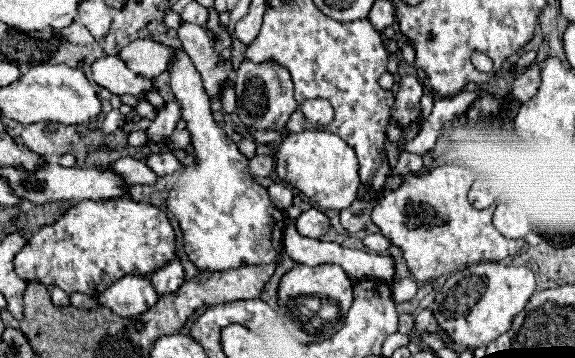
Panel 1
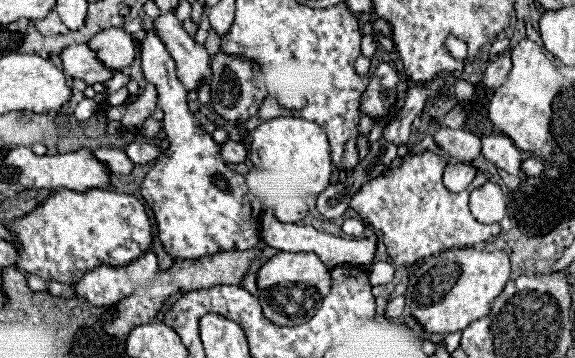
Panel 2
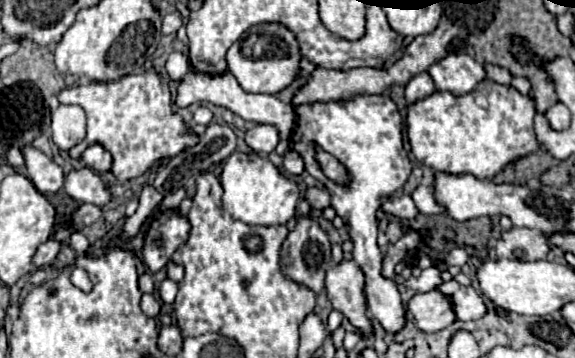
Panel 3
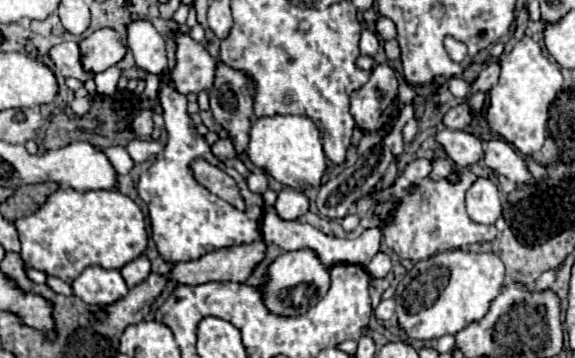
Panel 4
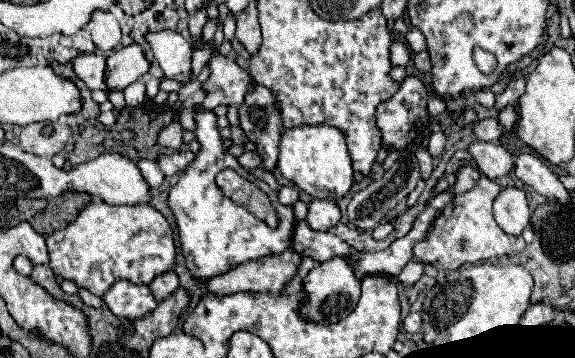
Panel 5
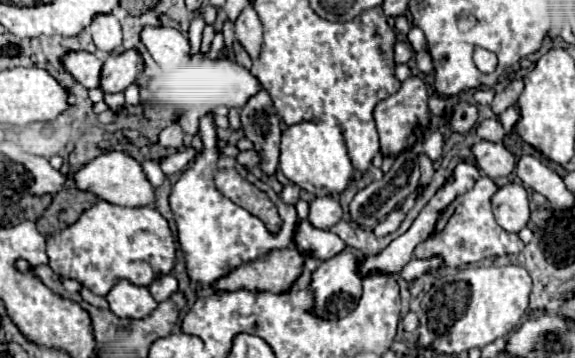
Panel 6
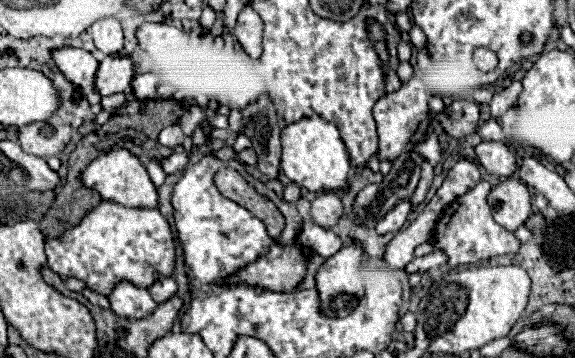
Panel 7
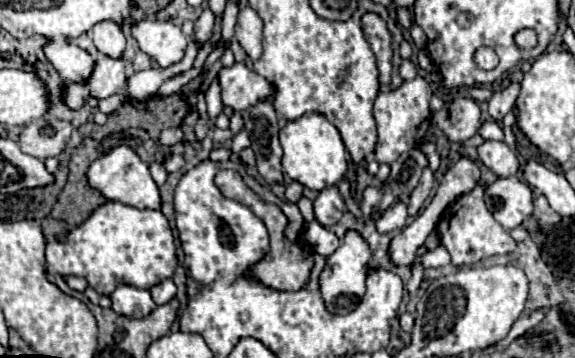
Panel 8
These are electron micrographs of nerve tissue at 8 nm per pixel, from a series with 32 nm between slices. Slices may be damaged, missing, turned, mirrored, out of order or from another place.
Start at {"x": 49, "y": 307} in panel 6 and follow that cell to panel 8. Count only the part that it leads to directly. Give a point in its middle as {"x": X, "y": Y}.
{"x": 14, "y": 259}

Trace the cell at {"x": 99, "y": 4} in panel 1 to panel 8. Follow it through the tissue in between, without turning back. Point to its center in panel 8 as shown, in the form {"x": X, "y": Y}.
{"x": 109, "y": 40}

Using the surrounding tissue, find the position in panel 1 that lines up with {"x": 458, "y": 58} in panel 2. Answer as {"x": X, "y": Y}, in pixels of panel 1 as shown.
{"x": 484, "y": 72}

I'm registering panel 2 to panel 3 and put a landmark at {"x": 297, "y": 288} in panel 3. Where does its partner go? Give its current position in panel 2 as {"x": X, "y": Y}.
{"x": 241, "y": 60}

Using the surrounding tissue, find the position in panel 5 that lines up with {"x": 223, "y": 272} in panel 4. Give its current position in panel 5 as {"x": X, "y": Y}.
{"x": 252, "y": 285}

